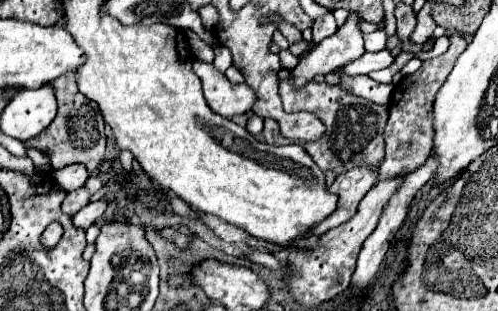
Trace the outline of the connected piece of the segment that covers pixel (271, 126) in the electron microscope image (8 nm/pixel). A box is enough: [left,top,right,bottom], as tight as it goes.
[262,119,290,145]

